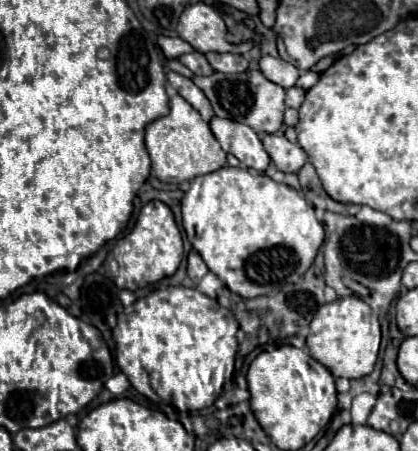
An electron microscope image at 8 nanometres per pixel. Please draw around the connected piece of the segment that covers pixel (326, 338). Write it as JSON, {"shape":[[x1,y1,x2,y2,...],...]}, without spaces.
{"shape":[[357,295,339,297,317,309,307,335,307,349,313,359,323,363,333,377,359,379,373,371,381,343,381,326,371,307]]}

